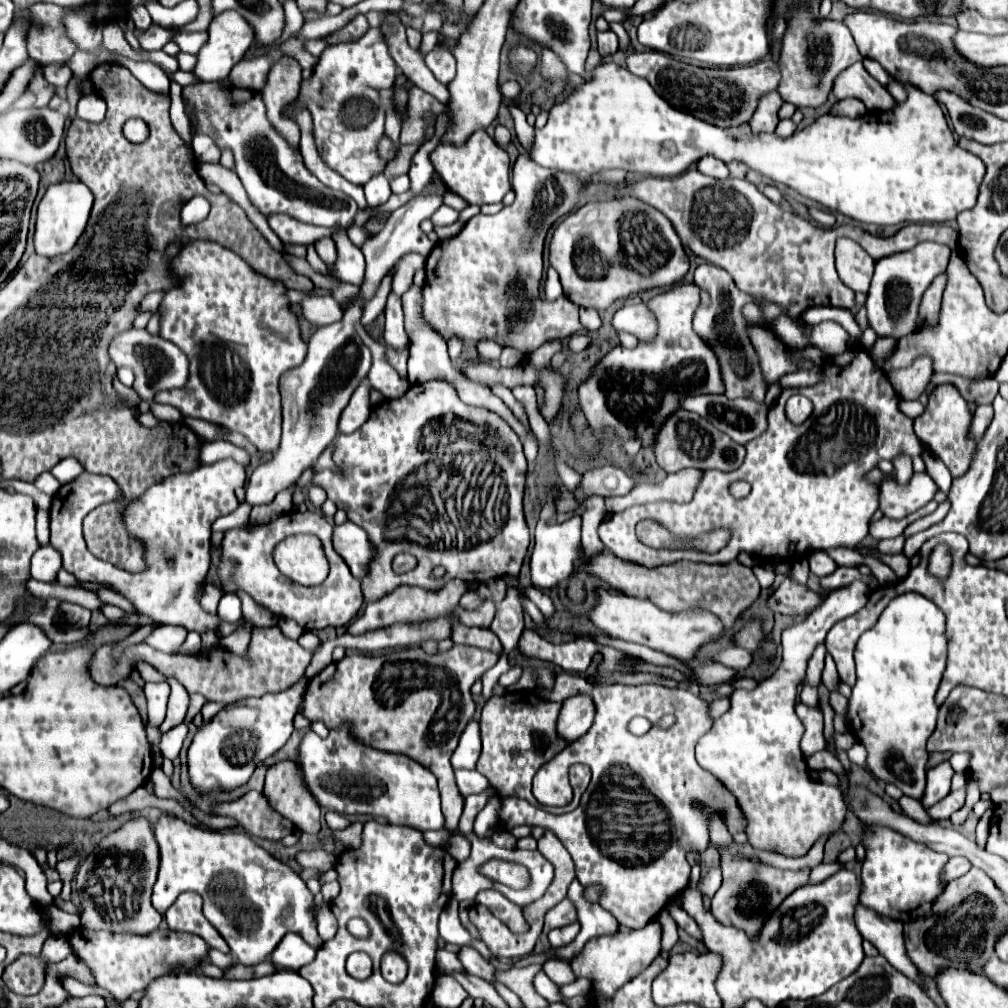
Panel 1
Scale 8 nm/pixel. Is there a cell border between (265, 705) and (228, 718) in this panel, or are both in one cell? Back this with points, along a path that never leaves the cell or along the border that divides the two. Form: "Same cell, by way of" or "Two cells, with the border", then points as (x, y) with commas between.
Same cell, by way of (257, 727)

